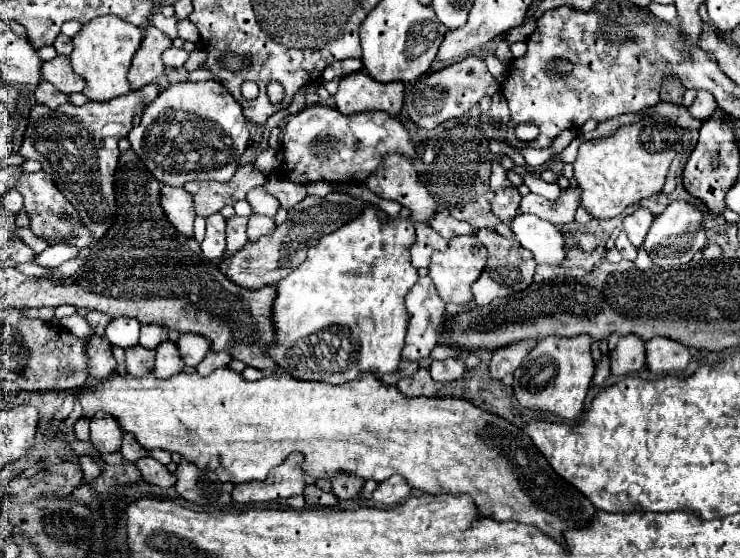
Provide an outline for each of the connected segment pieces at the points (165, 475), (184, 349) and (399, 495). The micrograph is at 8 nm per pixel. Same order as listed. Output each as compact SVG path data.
M142 457L142 459L136 461L136 465L138 465L138 469L142 473L142 479L146 483L160 485L160 487L172 487L176 483L176 477L162 463L158 463L152 457Z
M180 333L180 339L176 345L178 345L180 357L190 367L196 367L210 351L210 341L202 335L192 335L192 333Z
M390 477L378 483L378 489L372 493L372 499L380 505L396 505L402 503L410 495L412 487L404 481L404 477Z

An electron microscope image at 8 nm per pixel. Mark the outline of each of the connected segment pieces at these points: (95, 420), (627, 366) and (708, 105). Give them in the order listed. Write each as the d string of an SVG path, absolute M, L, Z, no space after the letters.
M96 413L90 421L90 443L98 453L118 451L122 443L122 429L116 425L116 419L108 417L108 413Z
M632 333L628 337L620 337L616 349L610 353L612 375L628 375L642 369L646 365L644 345L646 341L640 341L640 337L632 337Z
M698 91L694 103L688 107L692 117L698 117L698 121L708 119L714 109L716 109L716 101L714 101L712 93L708 93L708 91Z

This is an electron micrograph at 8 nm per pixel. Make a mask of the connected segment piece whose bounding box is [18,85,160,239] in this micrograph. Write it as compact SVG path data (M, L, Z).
M146 85L140 91L132 91L104 103L86 103L82 107L66 103L60 109L48 109L48 105L40 103L30 107L24 141L18 153L26 159L40 161L58 191L68 195L68 201L76 205L94 239L100 239L106 233L116 215L114 171L120 155L118 141L128 135L132 129L132 117L140 113L144 105L154 101L158 91L160 89L156 85Z

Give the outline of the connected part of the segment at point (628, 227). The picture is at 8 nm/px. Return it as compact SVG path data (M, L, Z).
M640 207L640 209L636 209L634 213L626 215L624 221L622 221L622 229L626 231L630 243L636 245L638 249L640 249L642 243L644 243L644 237L646 237L646 233L648 233L650 225L652 225L652 219L654 219L654 215L652 215L648 209Z

